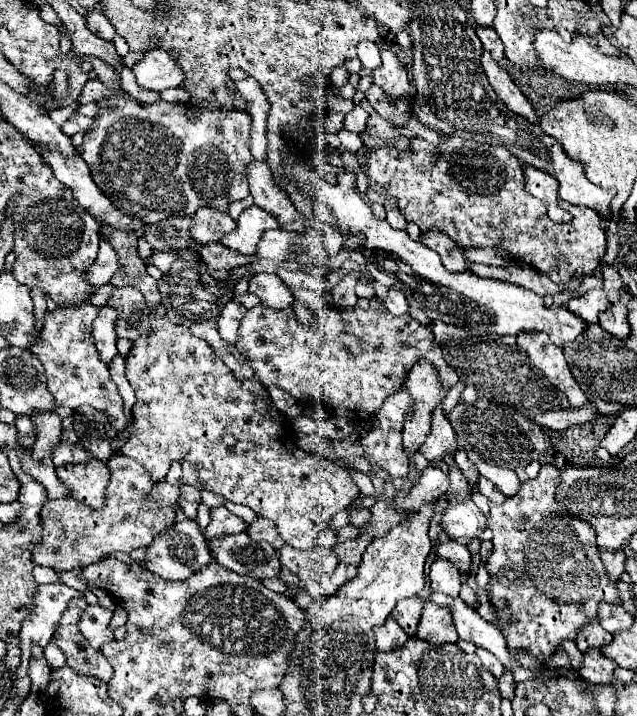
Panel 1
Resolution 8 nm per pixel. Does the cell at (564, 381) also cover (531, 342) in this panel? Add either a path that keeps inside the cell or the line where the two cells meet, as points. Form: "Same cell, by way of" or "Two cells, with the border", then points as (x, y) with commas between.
Same cell, by way of (562, 375), (556, 371)

